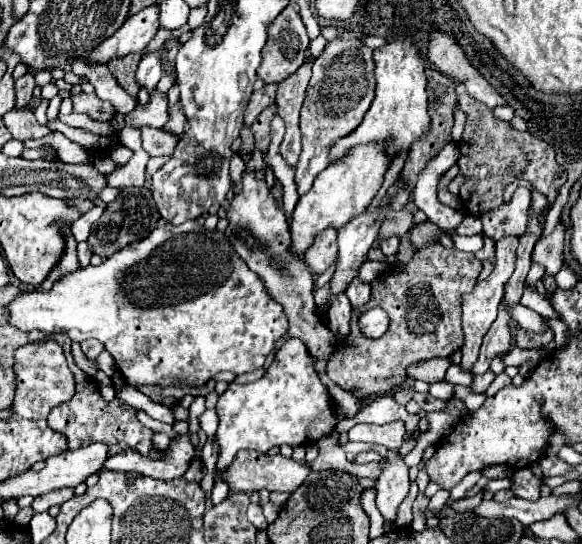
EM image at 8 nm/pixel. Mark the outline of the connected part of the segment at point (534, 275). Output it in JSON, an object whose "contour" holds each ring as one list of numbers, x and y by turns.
{"contour":[[532,264,530,271,526,277,526,283,531,287,532,290,536,291,536,281,541,279,544,275,545,268,540,264]]}

